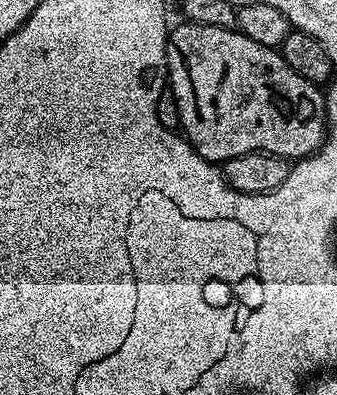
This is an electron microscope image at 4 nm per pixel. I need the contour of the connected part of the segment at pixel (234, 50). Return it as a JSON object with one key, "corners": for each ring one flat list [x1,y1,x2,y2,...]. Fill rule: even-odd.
{"corners":[[182,24,176,29,174,26,167,38,167,75,173,82,182,132,189,138,190,144,196,146,200,154,212,163,228,161,239,153,260,152,259,123,267,125,267,117,283,117,283,93,301,93,301,85,308,78,293,71,278,48,259,53,262,44,253,43,253,39,234,28],[261,101,267,101,267,109,261,105]]}

